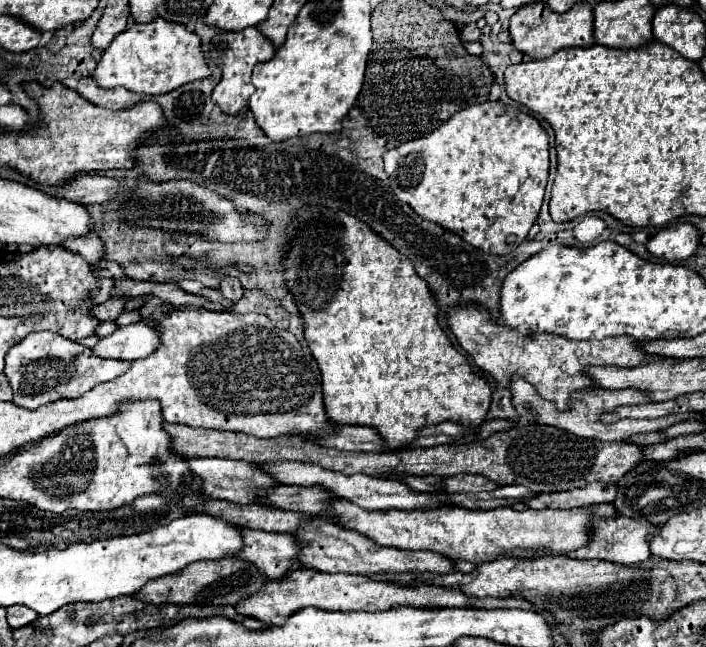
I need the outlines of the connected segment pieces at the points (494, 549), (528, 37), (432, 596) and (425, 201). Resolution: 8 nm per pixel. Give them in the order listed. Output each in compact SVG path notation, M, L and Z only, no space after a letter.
M331 499L331 507L327 509L327 513L331 513L335 517L335 523L345 527L345 529L355 529L357 533L365 535L367 539L383 545L383 547L397 547L397 549L425 549L425 551L435 551L439 555L445 555L449 559L465 559L465 561L473 561L477 565L485 563L485 561L493 561L493 559L499 559L499 557L505 557L507 551L513 551L513 549L535 549L537 551L537 557L545 557L545 555L551 555L551 553L567 553L567 551L573 551L573 549L579 549L583 547L587 541L589 541L589 525L591 525L591 515L589 513L595 513L595 515L601 515L601 517L613 517L617 511L611 503L603 503L603 505L597 505L597 507L589 507L587 509L571 509L571 511L561 511L561 509L541 509L541 511L535 511L535 509L525 509L525 511L515 511L511 507L497 507L497 509L489 509L489 511L477 511L477 509L465 509L465 507L437 507L437 509L429 509L429 511L397 511L397 509L389 509L389 511L365 511L363 507L357 507L355 503L349 503L345 499Z
M535 1L531 5L525 5L517 9L517 13L511 17L509 33L515 49L519 49L523 55L529 55L529 59L547 59L559 49L565 47L591 47L595 43L593 39L593 5L583 1L575 5L571 11L559 15L547 7L543 1Z
M301 569L293 571L289 579L269 581L257 595L243 599L235 605L239 615L249 615L253 619L261 619L265 625L283 623L291 613L303 607L317 607L323 611L387 611L389 607L427 607L427 605L441 605L441 607L465 607L467 595L457 589L443 589L435 585L421 585L421 587L403 587L395 583L373 581L361 575L325 575L315 569Z
M487 101L459 111L431 135L387 151L383 163L395 197L407 203L419 217L457 233L469 245L489 255L509 255L521 245L537 221L549 173L549 137L529 113L499 109L499 101Z

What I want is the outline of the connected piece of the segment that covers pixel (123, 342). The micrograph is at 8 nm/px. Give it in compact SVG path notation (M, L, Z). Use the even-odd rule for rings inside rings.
M139 321L115 329L111 335L99 339L99 343L91 347L91 351L101 359L135 361L151 355L157 345L159 345L157 331L151 325L145 325L145 321Z

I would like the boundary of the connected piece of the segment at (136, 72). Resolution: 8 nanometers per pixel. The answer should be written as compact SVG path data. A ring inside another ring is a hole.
M155 19L153 23L133 23L127 31L117 35L101 55L93 79L99 87L125 87L133 93L165 95L185 83L205 79L211 75L203 57L201 41L183 25Z

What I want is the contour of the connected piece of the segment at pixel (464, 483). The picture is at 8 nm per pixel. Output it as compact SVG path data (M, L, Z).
M459 473L445 479L445 491L447 493L479 493L479 491L493 491L497 489L497 483L491 479L485 479L483 475L467 475Z

